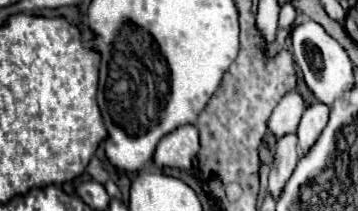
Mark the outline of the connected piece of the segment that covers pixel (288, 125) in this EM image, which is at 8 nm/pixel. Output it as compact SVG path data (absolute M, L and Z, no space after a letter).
M296 91L286 93L268 121L268 133L272 133L276 139L296 133L302 113L304 113L302 97Z

